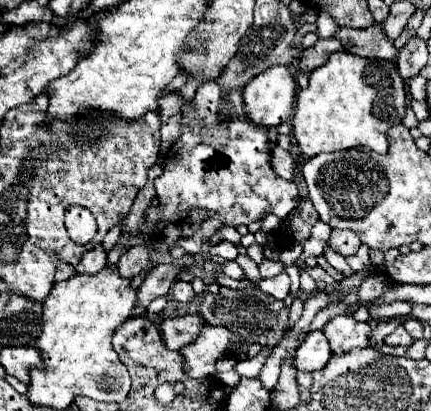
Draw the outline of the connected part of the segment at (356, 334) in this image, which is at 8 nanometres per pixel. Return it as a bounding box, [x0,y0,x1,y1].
[322,315,370,355]

